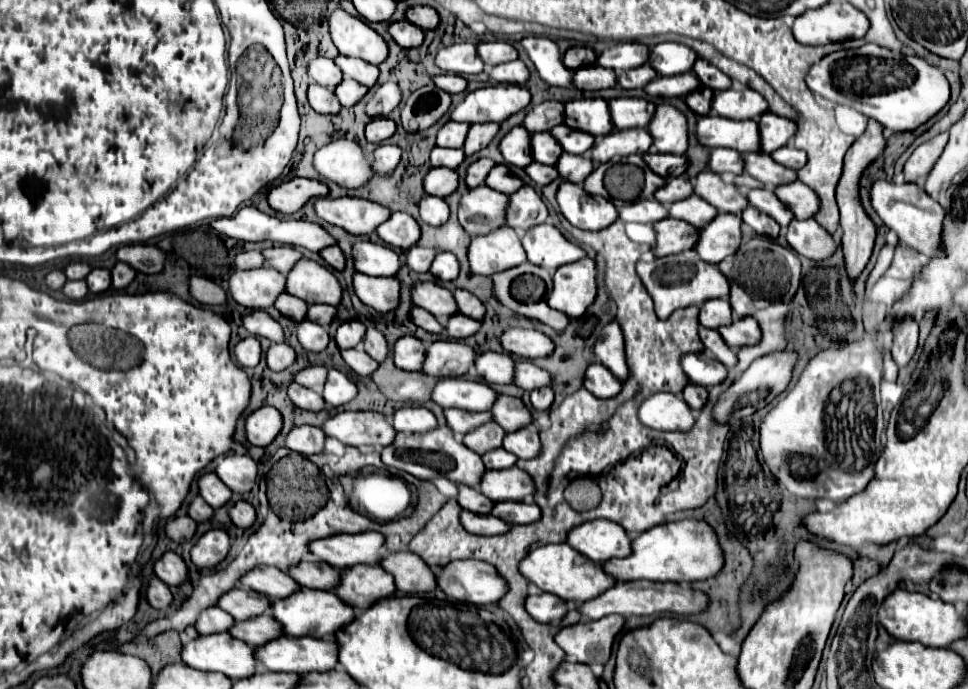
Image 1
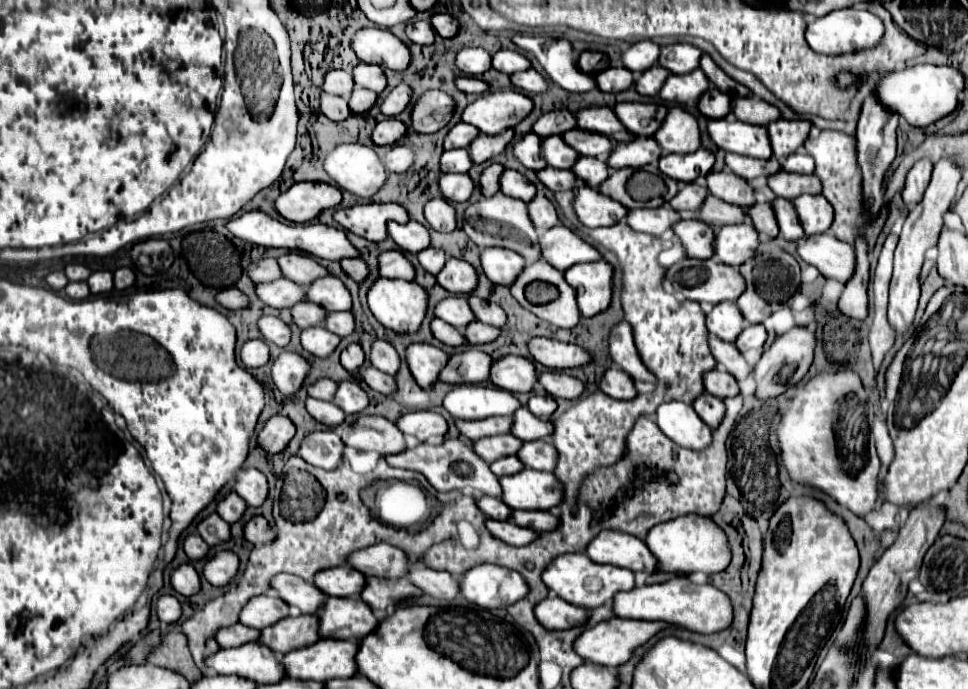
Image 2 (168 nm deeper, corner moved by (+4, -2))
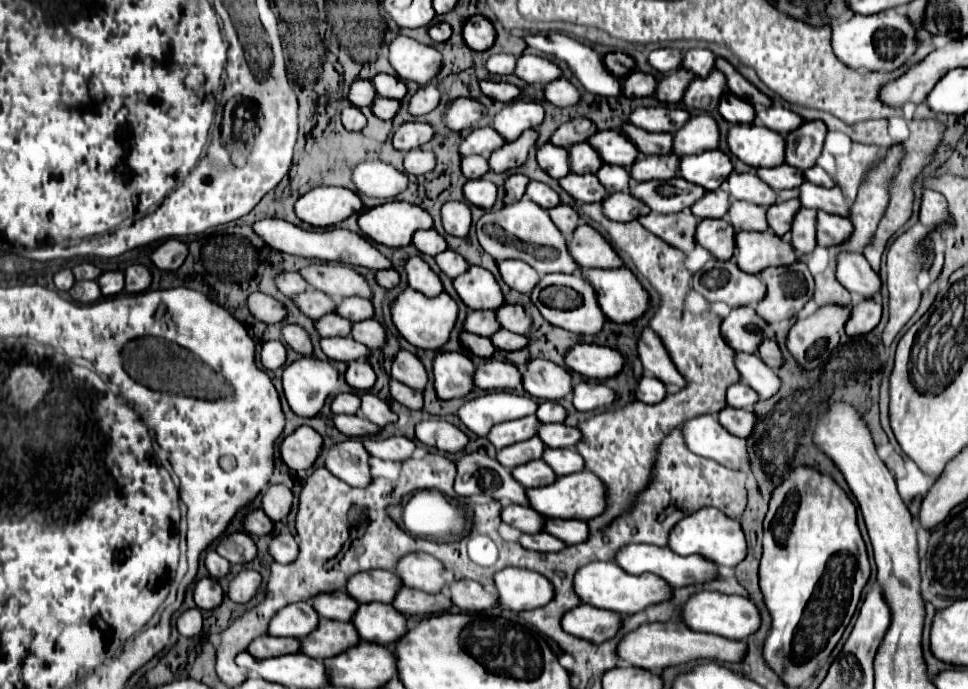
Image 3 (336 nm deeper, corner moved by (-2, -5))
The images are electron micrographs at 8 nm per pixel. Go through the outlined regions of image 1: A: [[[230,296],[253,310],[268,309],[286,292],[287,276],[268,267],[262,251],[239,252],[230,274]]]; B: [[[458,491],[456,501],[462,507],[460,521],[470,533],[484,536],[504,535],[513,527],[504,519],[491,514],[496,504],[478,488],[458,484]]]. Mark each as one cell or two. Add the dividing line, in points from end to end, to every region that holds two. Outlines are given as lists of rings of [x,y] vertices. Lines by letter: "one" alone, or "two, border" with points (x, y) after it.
A: two, border (267, 266), (250, 269), (234, 268)
B: two, border (462, 510), (466, 509), (473, 512), (490, 514)

